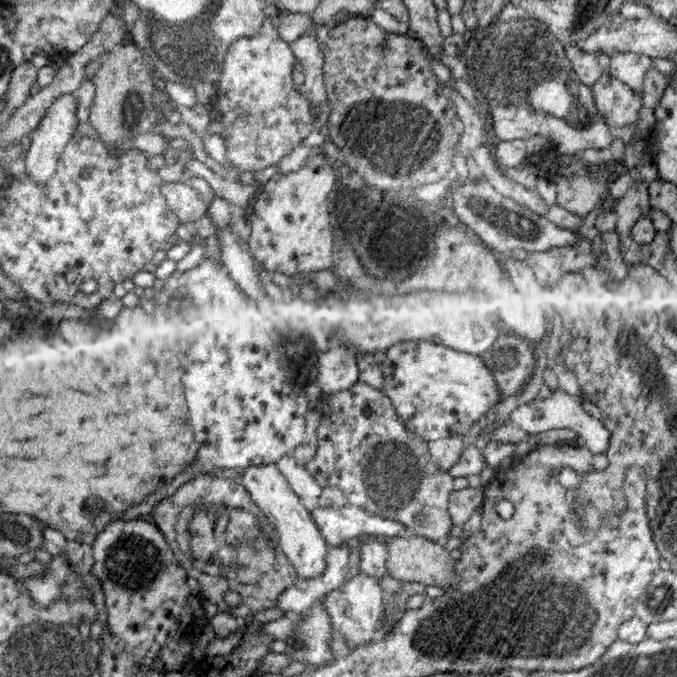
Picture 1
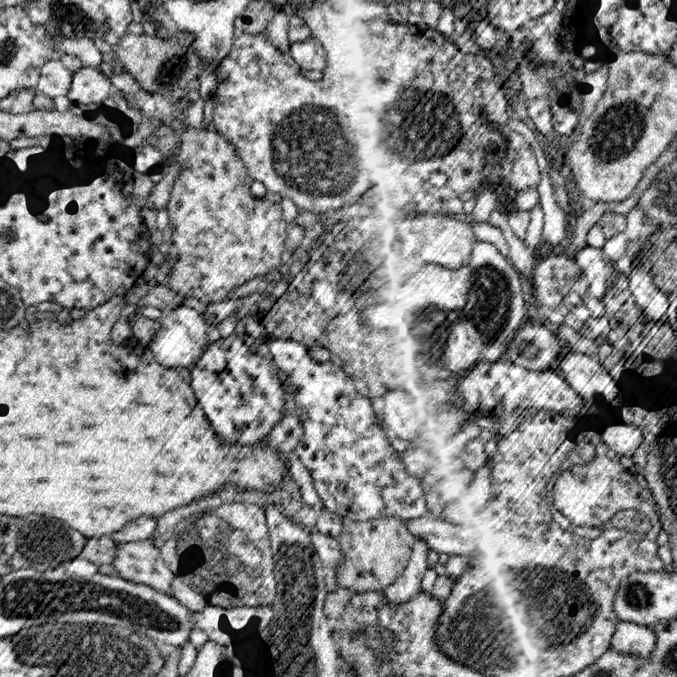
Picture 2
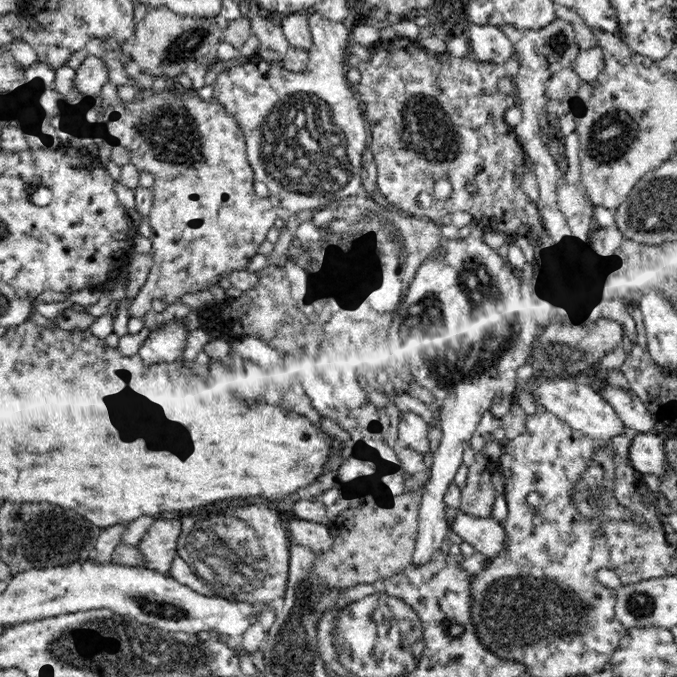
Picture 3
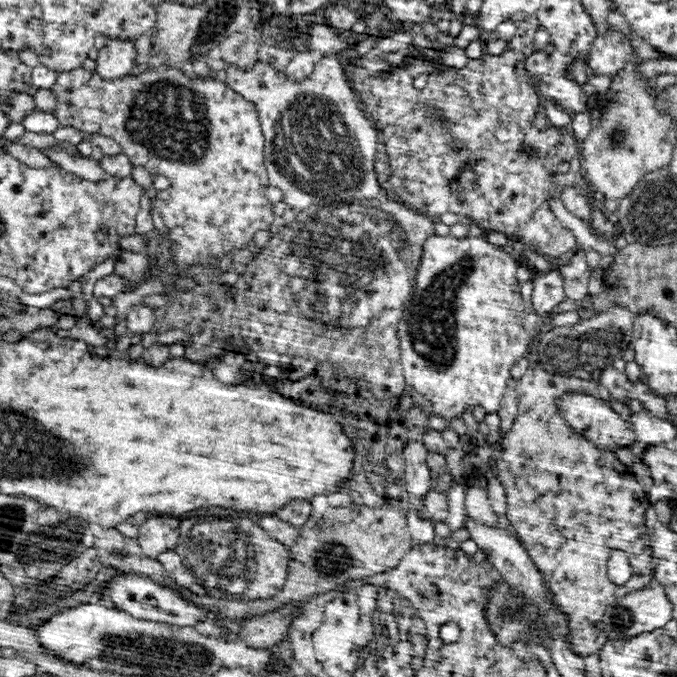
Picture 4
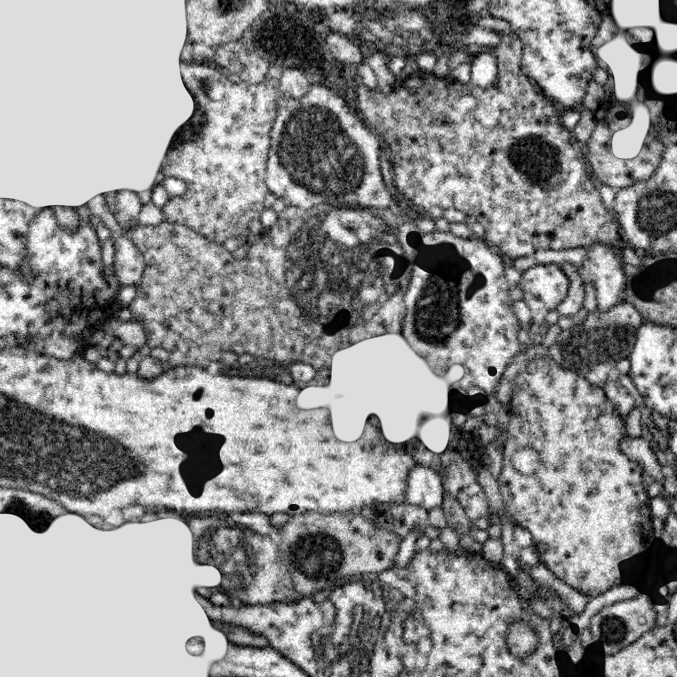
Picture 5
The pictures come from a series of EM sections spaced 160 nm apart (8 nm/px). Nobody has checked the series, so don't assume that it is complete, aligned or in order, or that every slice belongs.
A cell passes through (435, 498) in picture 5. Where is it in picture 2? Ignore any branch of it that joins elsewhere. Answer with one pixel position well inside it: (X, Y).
(401, 420)

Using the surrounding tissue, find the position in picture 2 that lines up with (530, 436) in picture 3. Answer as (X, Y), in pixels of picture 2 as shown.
(520, 432)

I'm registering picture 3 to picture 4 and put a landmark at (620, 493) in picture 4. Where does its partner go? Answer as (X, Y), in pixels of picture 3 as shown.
(628, 491)

